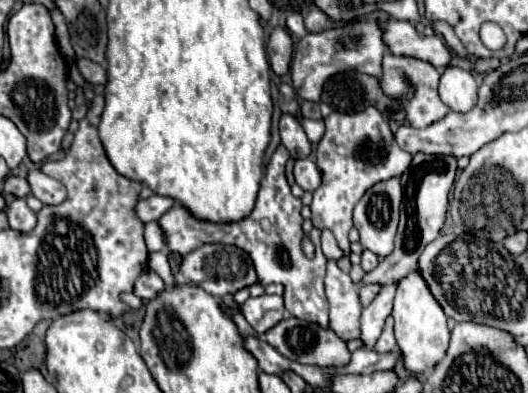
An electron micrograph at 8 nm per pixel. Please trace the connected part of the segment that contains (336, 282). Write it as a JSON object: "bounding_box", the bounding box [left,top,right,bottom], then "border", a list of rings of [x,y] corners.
{"bounding_box":[324,260,360,340],"border":[[[335,260],[327,262],[324,278],[325,295],[330,304],[330,328],[342,340],[354,340],[360,336],[360,300],[358,286],[350,280]]]}

